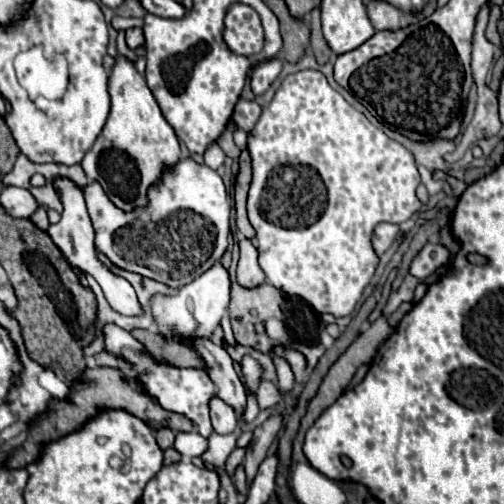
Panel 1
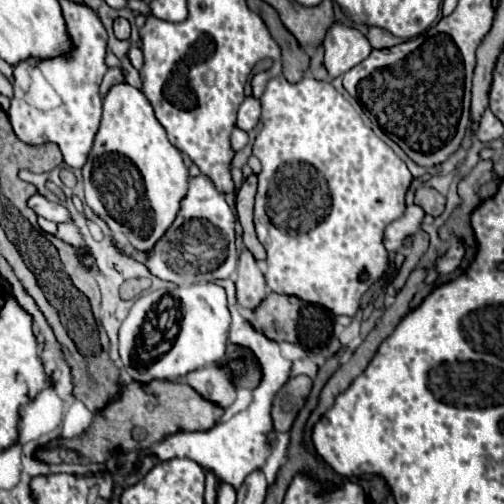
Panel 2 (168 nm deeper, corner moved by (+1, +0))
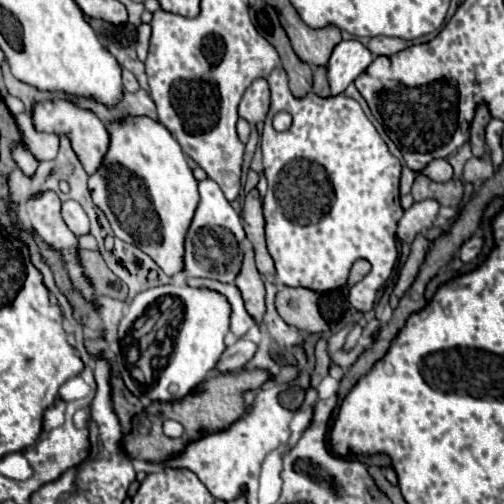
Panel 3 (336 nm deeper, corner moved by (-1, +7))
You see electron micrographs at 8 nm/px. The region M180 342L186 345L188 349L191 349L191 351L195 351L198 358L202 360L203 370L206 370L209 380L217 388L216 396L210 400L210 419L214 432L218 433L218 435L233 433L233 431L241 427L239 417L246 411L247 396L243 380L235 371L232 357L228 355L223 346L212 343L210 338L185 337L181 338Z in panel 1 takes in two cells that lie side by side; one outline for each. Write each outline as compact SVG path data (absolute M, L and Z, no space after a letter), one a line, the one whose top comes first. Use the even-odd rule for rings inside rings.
M185 337L180 342L195 351L202 360L203 370L217 388L216 396L230 405L236 416L241 417L247 407L246 390L226 349L212 343L210 338Z
M217 396L210 400L210 419L214 432L218 435L228 435L241 427L239 417L236 416L234 409Z

